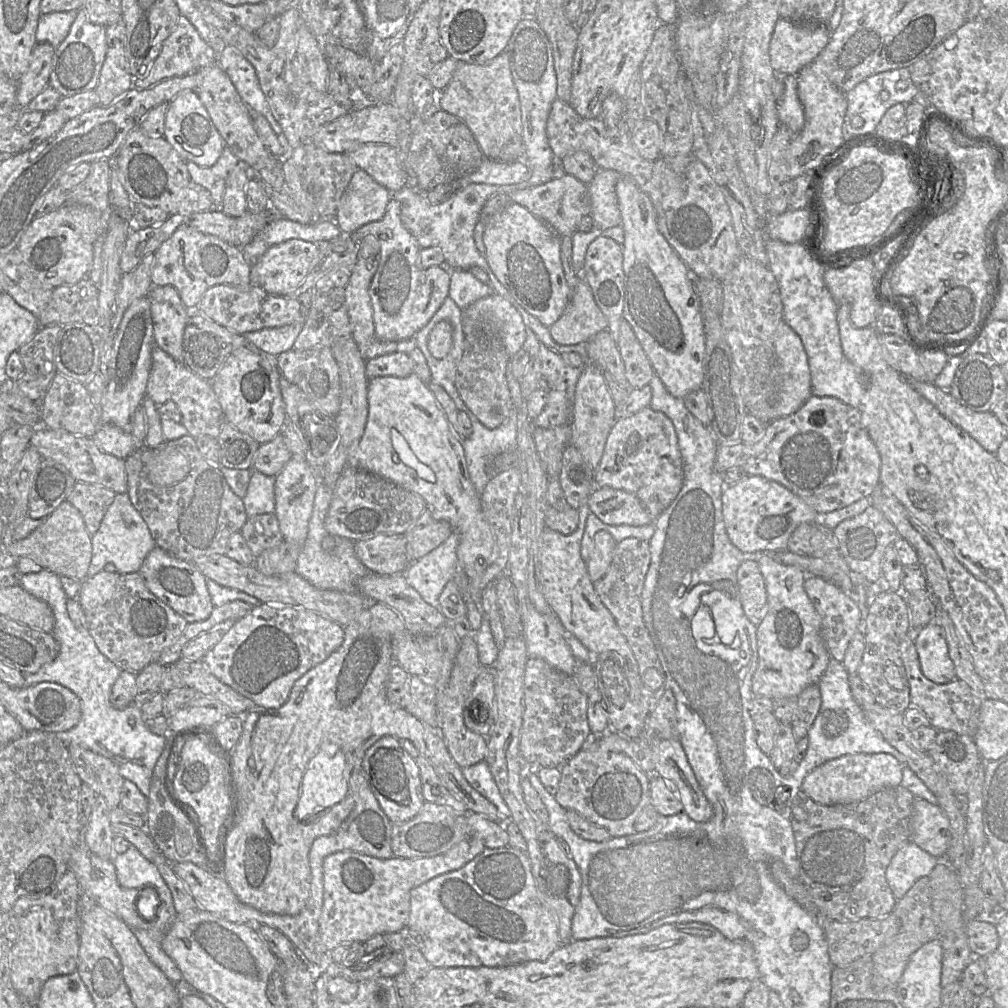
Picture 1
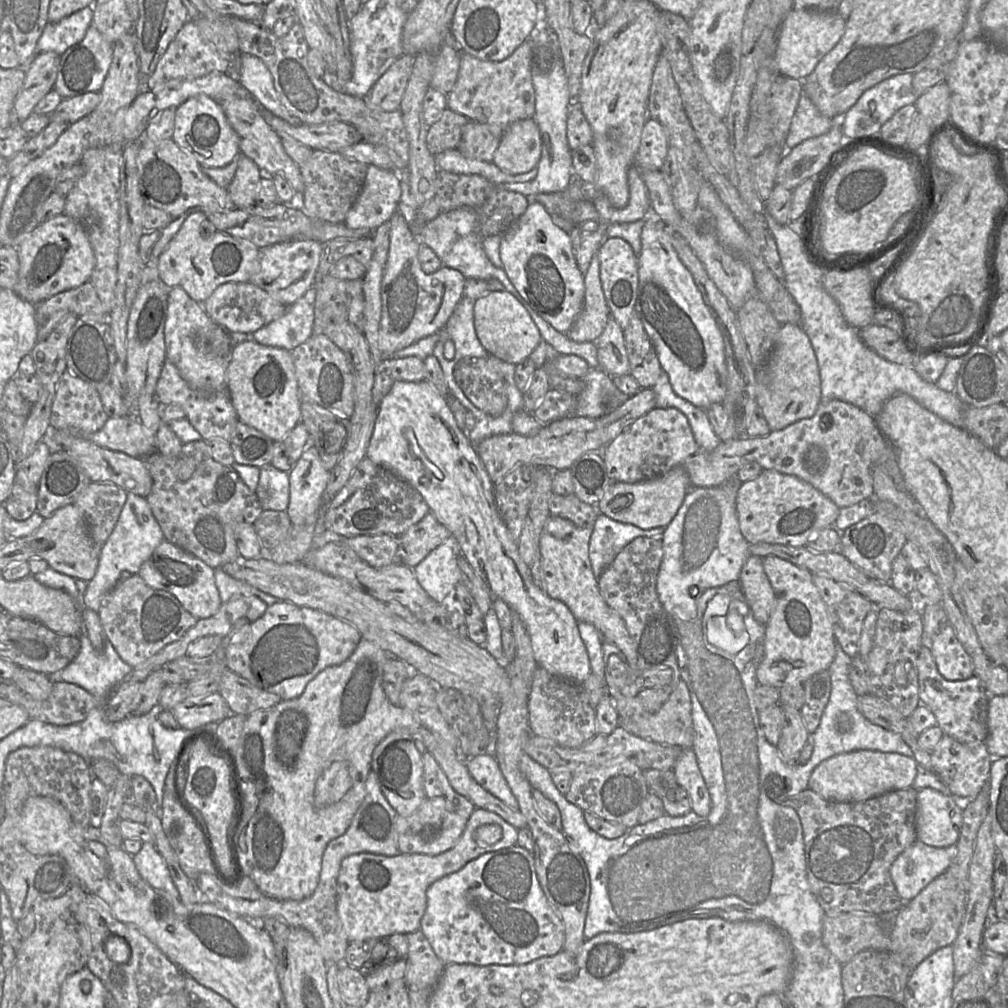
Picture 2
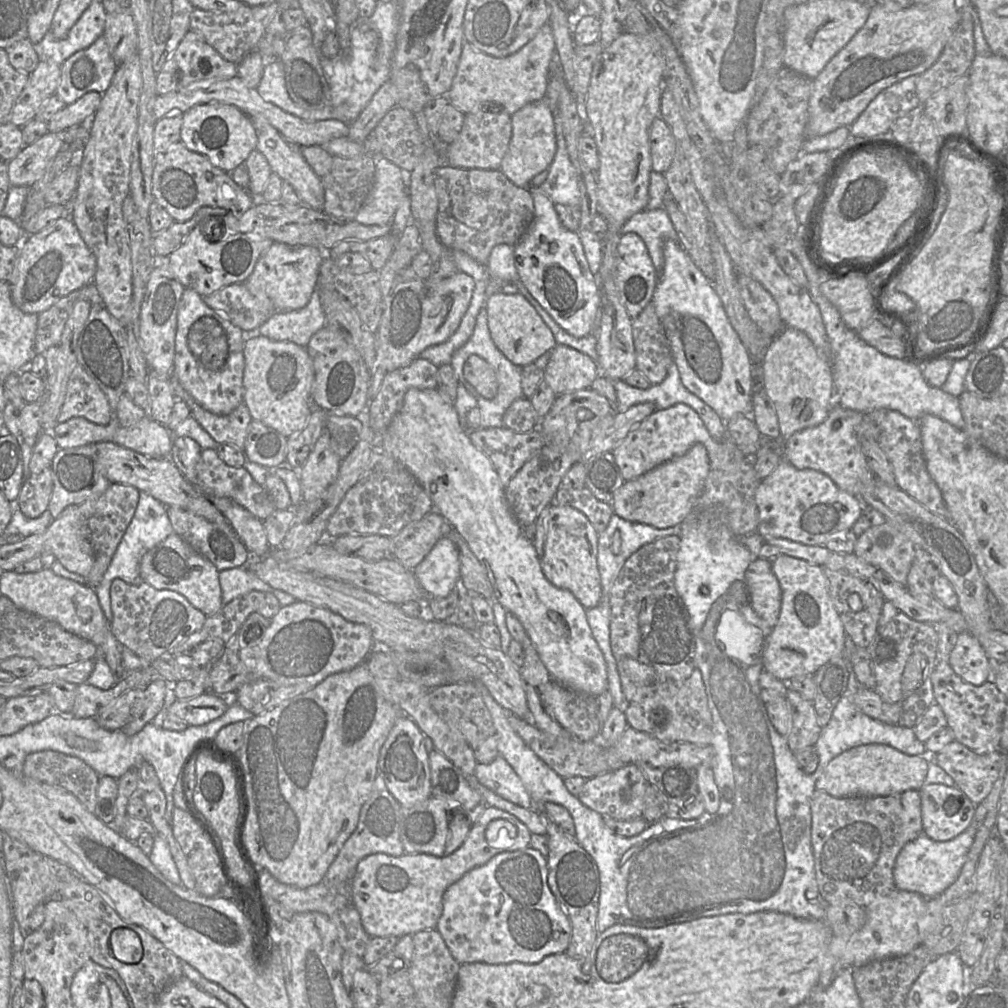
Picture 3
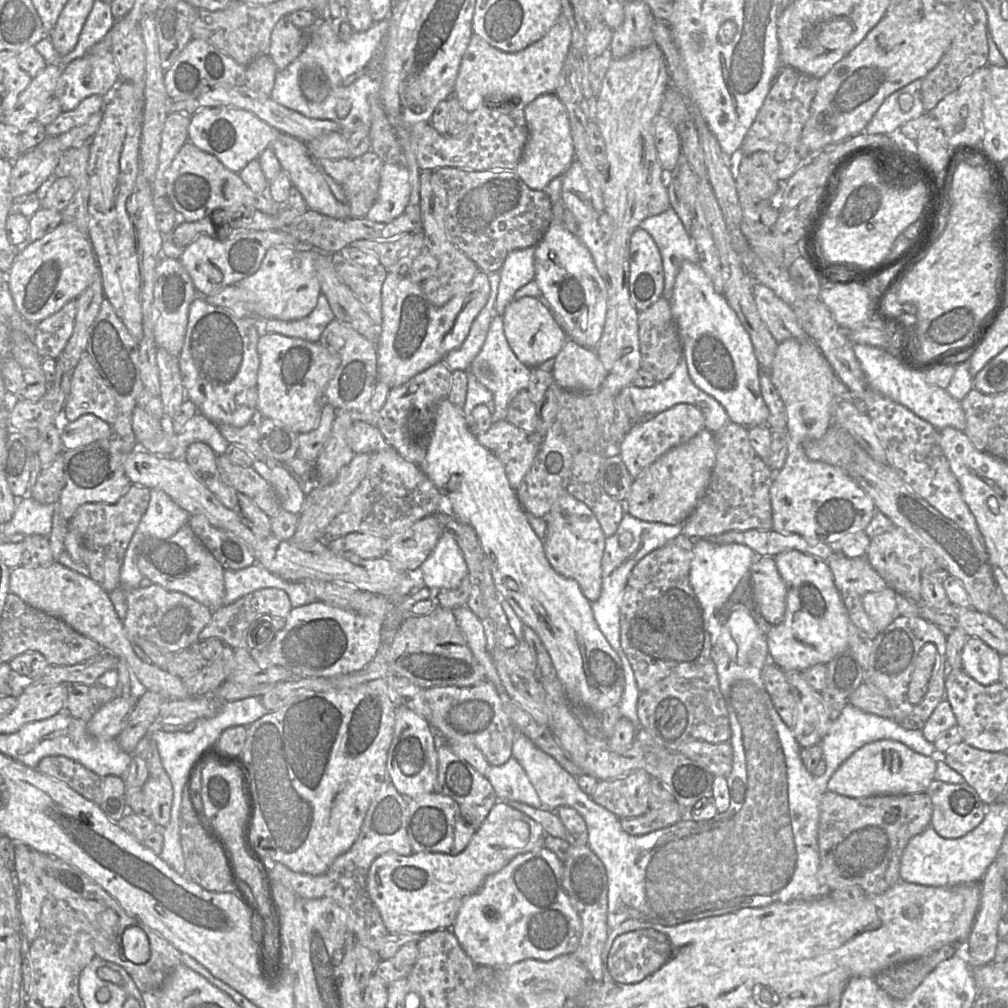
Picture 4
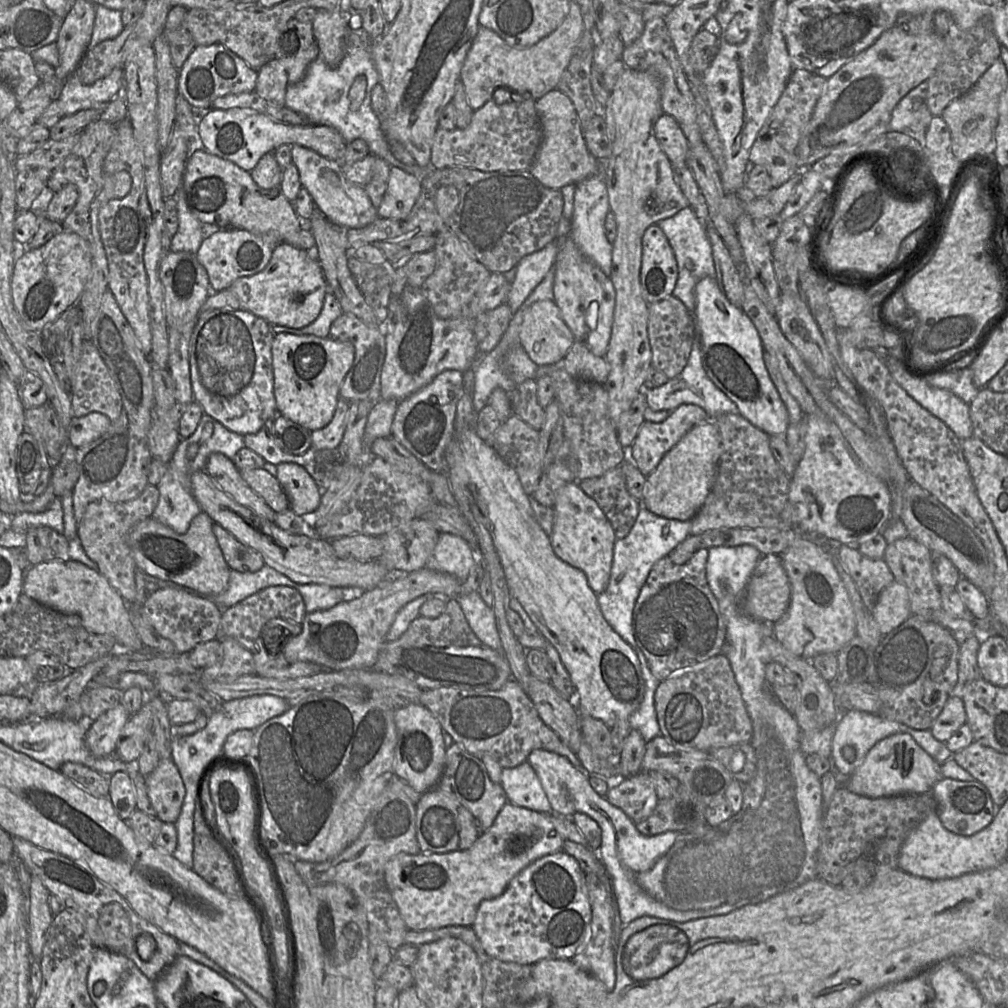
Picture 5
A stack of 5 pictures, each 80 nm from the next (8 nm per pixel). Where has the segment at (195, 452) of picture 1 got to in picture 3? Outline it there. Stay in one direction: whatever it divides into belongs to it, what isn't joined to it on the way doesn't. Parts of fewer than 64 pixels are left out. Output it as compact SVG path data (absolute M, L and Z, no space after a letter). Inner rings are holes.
M202 449L201 456L196 464L195 486L208 498L230 498L241 505L255 517L264 521L276 507L270 500L265 488L254 481L251 474L242 467L231 467L224 463L213 449ZM174 506L166 508L173 533L179 535L195 551L211 561L218 571L245 567L250 560L254 560L229 523L217 524L189 510Z

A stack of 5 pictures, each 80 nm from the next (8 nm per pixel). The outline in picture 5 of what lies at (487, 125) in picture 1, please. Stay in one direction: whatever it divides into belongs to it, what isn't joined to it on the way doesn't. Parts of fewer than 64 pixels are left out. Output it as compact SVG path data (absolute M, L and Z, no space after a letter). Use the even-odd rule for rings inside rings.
M571 1L569 13L555 30L536 44L527 48L518 49L510 47L496 32L480 26L473 44L467 53L459 78L464 86L468 103L473 111L480 109L490 101L499 88L507 88L520 96L529 95L535 100L557 88L560 77L574 54L583 29L584 22L581 8L574 1Z

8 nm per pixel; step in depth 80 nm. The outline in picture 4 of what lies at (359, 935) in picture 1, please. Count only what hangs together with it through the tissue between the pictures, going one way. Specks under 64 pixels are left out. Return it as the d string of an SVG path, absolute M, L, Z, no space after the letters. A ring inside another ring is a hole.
M498 802L459 854L401 856L388 852L376 858L368 872L367 891L389 933L450 930L464 900L477 892L488 876L499 872L516 856L543 848L546 836L542 826L532 818Z

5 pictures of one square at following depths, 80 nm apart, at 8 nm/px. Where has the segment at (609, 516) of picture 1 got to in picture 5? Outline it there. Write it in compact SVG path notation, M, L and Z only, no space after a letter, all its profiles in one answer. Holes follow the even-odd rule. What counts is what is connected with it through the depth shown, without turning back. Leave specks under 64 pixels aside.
M707 420L691 428L646 477L643 507L673 520L691 520L710 493L721 453L721 441L714 421Z

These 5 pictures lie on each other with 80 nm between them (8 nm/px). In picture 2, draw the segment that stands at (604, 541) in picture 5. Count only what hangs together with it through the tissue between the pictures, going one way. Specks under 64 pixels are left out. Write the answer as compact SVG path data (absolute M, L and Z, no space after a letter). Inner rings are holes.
M549 516L540 538L540 550L542 557L542 576L544 581L544 591L553 599L563 602L571 611L578 623L586 622L595 626L601 634L604 642L608 642L616 646L633 671L636 671L635 686L639 688L660 688L665 684L670 683L673 672L670 668L655 665L655 661L640 661L636 662L634 659L634 644L626 630L625 624L620 616L611 609L605 602L599 586L598 577L595 576L593 568L589 559L589 541L591 538L593 527L580 528L573 524L571 521Z

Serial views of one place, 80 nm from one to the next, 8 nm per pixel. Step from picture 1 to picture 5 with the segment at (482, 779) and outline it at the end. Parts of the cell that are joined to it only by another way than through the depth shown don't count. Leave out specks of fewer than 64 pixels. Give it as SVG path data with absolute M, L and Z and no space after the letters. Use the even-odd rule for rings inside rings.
M528 762L514 768L503 768L500 785L509 803L538 812L552 812L540 779Z

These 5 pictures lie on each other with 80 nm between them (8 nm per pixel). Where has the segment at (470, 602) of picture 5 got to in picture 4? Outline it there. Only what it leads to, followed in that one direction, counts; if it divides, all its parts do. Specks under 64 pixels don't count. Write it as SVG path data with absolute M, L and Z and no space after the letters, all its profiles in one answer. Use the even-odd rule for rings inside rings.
M465 604L454 610L457 623L463 631L468 645L478 662L484 667L489 682L500 686L500 680L487 649L487 639L483 621L479 619Z

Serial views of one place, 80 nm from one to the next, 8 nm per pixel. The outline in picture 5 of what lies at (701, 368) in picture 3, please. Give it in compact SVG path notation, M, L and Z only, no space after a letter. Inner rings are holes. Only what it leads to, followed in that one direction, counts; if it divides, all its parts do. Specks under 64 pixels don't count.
M711 277L701 279L695 286L693 315L702 365L709 379L737 405L738 414L770 436L783 436L790 425L788 411L770 378L753 322L726 298Z

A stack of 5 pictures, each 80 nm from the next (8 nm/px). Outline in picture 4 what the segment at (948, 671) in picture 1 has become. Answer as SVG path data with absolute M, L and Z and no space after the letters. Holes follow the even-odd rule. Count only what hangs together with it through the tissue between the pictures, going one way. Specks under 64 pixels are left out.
M970 637L961 654L962 670L982 685L997 683L1000 679L1001 657L982 640Z

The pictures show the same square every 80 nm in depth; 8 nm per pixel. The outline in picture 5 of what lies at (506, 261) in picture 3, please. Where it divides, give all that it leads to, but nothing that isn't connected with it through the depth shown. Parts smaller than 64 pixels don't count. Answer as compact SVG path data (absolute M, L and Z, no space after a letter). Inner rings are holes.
M553 242L520 260L505 302L512 311L518 311L547 274L554 271L557 253L558 243Z

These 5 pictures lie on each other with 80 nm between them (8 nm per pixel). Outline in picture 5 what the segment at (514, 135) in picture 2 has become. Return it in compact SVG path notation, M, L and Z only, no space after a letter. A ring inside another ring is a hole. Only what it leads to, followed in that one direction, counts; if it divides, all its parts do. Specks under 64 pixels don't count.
M555 88L537 99L535 108L542 127L542 141L530 173L545 187L557 190L596 176L599 161L588 150L584 129L571 99Z

